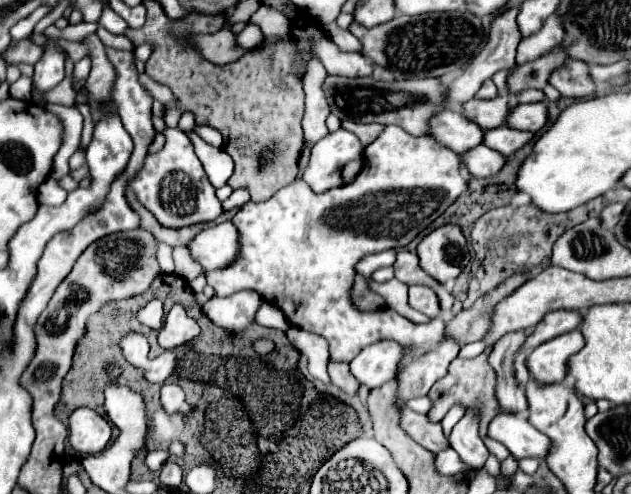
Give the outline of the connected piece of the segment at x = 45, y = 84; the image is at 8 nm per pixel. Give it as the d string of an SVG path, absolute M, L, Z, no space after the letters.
M48 43L42 59L34 67L34 85L40 91L48 91L54 89L62 79L64 79L64 55L56 47L50 47Z

